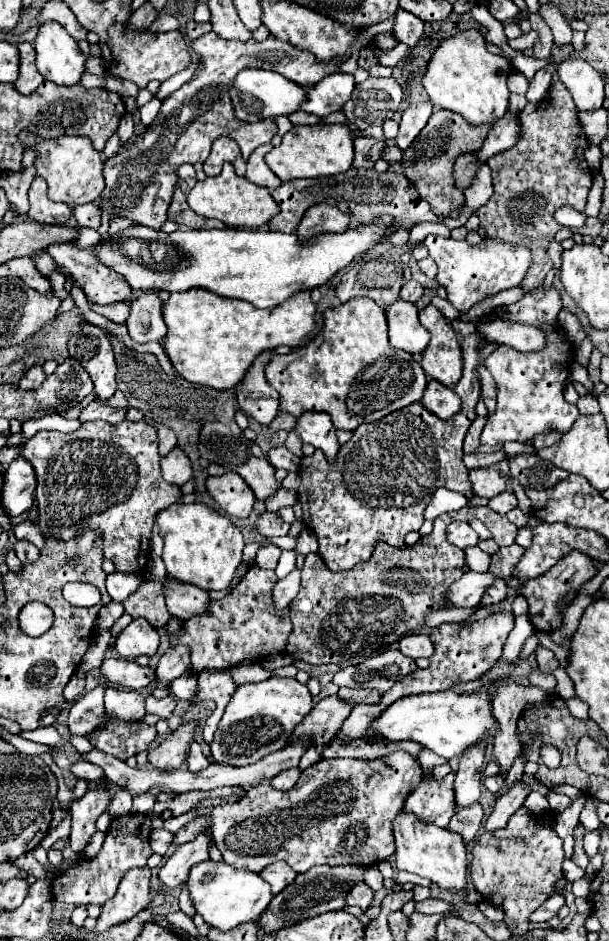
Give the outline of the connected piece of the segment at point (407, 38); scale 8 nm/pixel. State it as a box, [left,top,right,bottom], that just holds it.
[393,9,423,47]

